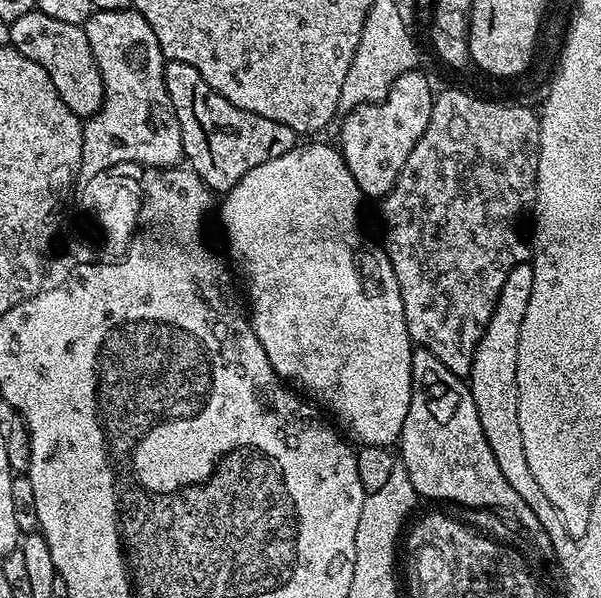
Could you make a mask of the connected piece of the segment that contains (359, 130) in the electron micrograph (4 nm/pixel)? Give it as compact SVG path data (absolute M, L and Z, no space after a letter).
M413 70L393 82L386 100L379 100L377 104L359 104L353 112L343 113L339 121L338 151L350 174L354 174L361 197L383 198L390 194L394 182L398 182L398 174L402 174L402 166L406 166L406 158L410 158L410 150L418 146L418 138L422 138L426 126L430 126L433 99L431 82L420 70Z

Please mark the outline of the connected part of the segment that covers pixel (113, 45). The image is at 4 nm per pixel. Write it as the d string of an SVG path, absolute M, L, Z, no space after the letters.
M130 7L105 12L93 11L82 27L90 42L90 50L94 50L94 62L98 62L98 70L104 83L102 106L93 116L87 117L84 124L84 153L96 152L100 160L106 159L107 156L112 160L133 160L136 164L144 164L145 169L177 167L184 160L182 134L178 118L174 114L174 106L170 102L170 94L166 90L166 61L162 54L162 46L158 46L158 38L154 38L150 22L146 22L146 18L142 18L140 12Z

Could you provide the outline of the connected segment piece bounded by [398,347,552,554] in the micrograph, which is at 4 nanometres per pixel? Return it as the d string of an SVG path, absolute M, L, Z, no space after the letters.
M415 347L412 351L410 408L406 412L398 441L398 454L419 497L454 502L468 508L493 508L496 512L505 512L510 519L520 523L521 530L532 539L532 544L538 551L551 553L550 534L546 534L542 522L538 522L534 510L526 506L526 501L518 495L518 490L510 486L506 474L502 474L502 469L498 467L494 450L490 450L490 442L486 442L486 434L482 434L482 421L478 419L478 410L474 405L469 383L447 369L425 348Z

